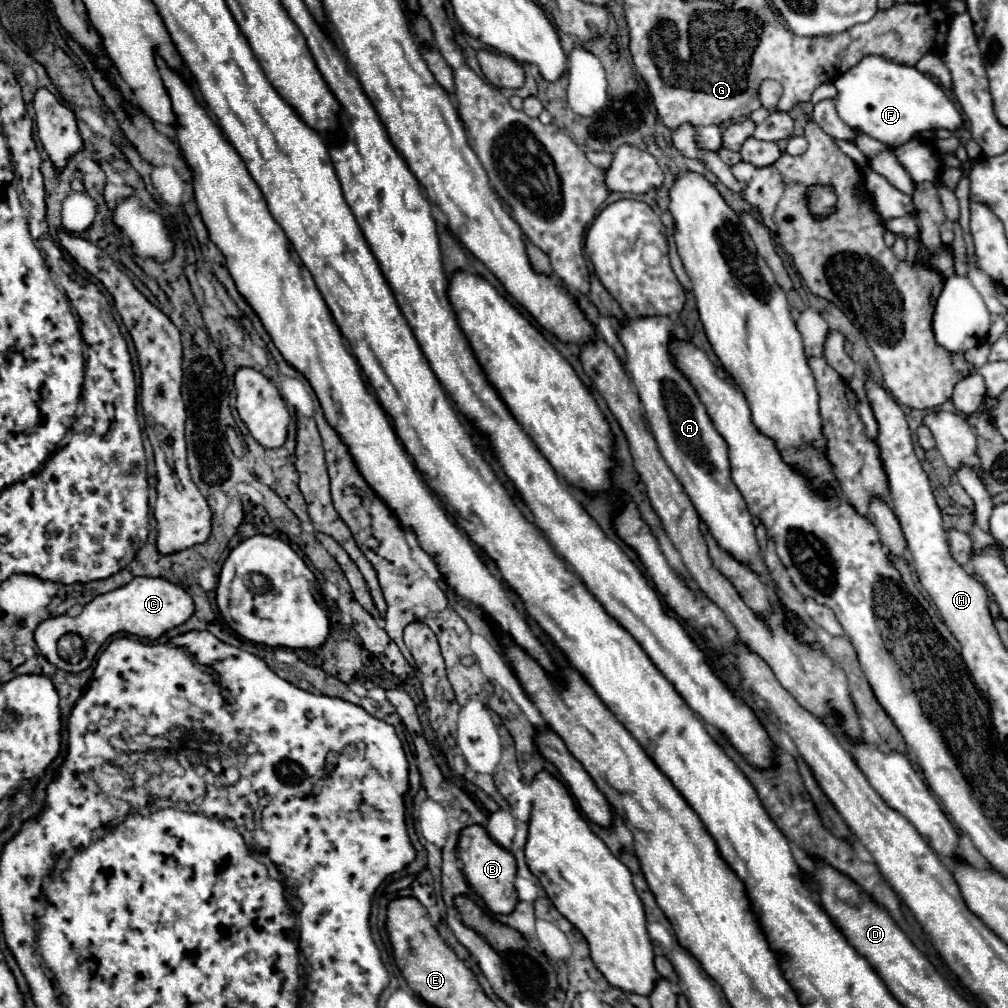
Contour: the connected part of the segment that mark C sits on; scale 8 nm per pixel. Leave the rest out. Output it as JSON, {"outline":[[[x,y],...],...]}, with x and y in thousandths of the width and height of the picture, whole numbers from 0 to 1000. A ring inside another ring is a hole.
{"outline":[[[135,571],[131,577],[127,577],[127,579],[123,579],[121,583],[115,583],[115,585],[111,585],[111,587],[105,587],[105,589],[99,589],[99,591],[95,591],[91,597],[87,597],[85,601],[83,601],[83,605],[75,611],[75,613],[71,613],[71,611],[65,611],[65,609],[62,609],[62,611],[56,611],[56,613],[48,613],[48,615],[44,615],[44,617],[40,617],[38,619],[38,623],[36,623],[36,627],[34,627],[34,635],[36,635],[36,641],[38,641],[38,645],[40,645],[40,649],[50,657],[50,659],[54,659],[56,663],[60,663],[60,665],[63,665],[63,667],[81,667],[81,665],[85,665],[89,659],[91,659],[91,655],[93,655],[93,651],[97,649],[97,645],[99,645],[99,641],[111,631],[111,629],[115,629],[115,627],[127,627],[127,629],[135,629],[135,631],[139,631],[139,633],[149,633],[149,635],[155,635],[161,627],[165,627],[165,625],[169,625],[169,623],[173,623],[173,621],[179,621],[179,619],[183,619],[188,611],[190,611],[190,607],[192,607],[192,599],[190,599],[190,593],[187,591],[187,587],[183,585],[183,583],[179,583],[179,581],[175,581],[175,579],[171,579],[171,577],[167,577],[167,575],[163,575],[163,573],[149,573],[149,571]],[[67,631],[67,639],[63,639],[63,641],[58,641],[58,635],[60,633],[65,633]]]}

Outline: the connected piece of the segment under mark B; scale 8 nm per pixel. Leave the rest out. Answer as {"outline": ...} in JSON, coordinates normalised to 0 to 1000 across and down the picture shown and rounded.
{"outline":[[[464,819],[456,825],[454,851],[460,857],[458,863],[460,863],[464,877],[482,895],[482,899],[490,907],[506,907],[510,903],[512,895],[514,895],[514,889],[512,889],[512,883],[510,883],[510,871],[512,871],[510,849],[502,841],[492,837],[478,819]]]}

